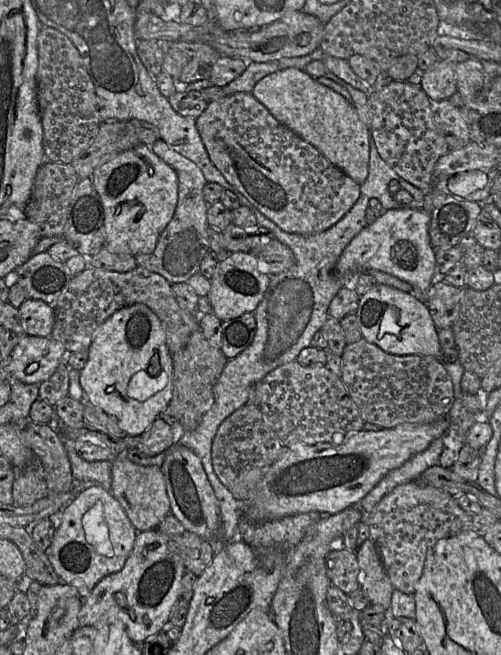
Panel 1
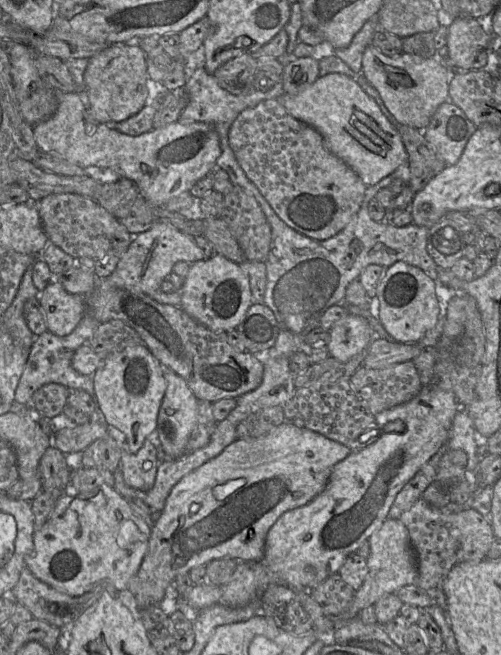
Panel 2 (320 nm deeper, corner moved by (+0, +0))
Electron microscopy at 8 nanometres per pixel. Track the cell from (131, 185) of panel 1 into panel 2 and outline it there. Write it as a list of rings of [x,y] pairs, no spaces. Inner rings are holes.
[[[55,91],[58,108],[54,115],[33,127],[34,138],[41,151],[55,154],[82,168],[109,168],[119,176],[134,181],[141,197],[156,206],[190,191],[204,176],[213,173],[221,154],[219,135],[205,122],[171,123],[137,136],[119,132],[115,122],[93,124],[86,118],[86,91]]]

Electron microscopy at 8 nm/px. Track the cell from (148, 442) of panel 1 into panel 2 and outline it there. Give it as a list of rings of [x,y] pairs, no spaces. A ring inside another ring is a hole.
[[[145,439],[142,447],[134,454],[129,450],[127,441],[119,444],[121,470],[125,483],[141,491],[150,490],[156,479],[158,452],[152,441]]]

